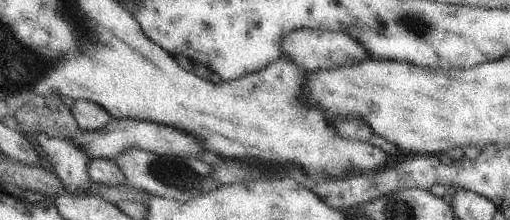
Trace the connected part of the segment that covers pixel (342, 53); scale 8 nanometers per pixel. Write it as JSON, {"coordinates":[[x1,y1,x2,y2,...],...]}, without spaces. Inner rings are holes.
{"coordinates":[[301,28,285,35,281,41,281,56,289,57,293,63,306,74,313,73,313,71,329,71,329,69,339,69,345,65,357,65,363,60,367,60,369,53,367,49,355,41,353,37,349,37,343,31,317,31,309,28]]}

